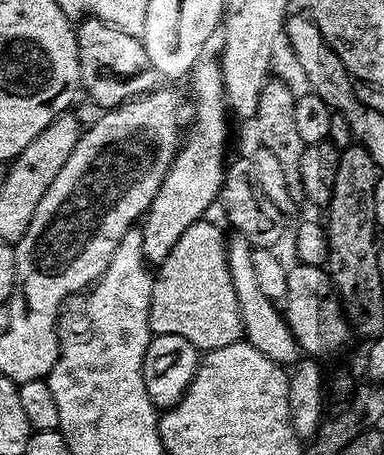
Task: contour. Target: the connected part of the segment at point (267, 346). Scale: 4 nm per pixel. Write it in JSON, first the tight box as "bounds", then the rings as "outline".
{"bounds":[225,231,299,366],"outline":[[[235,231],[228,233],[225,242],[225,253],[227,254],[227,266],[231,274],[231,282],[235,286],[235,296],[239,302],[241,330],[244,339],[251,346],[255,346],[255,350],[259,350],[259,354],[271,358],[282,366],[292,366],[299,359],[297,339],[292,330],[289,329],[289,325],[285,323],[278,301],[269,300],[267,294],[263,294],[263,290],[259,290],[255,265],[253,259],[251,259],[253,250],[253,244],[247,242],[247,238],[243,238],[243,234]]]}

